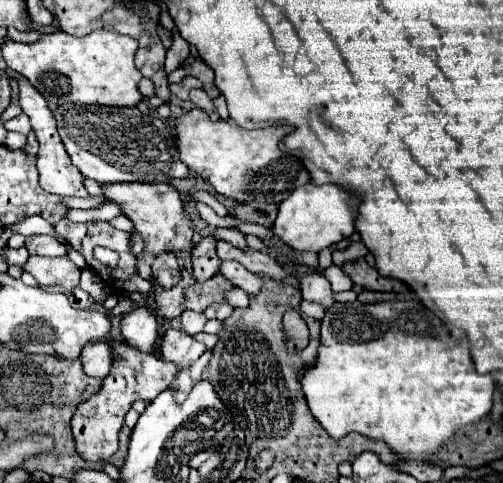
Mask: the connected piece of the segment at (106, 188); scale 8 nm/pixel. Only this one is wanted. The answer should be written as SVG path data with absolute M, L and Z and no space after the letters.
M112 182L102 184L102 194L108 202L114 202L122 208L122 214L128 216L136 230L144 238L144 256L138 260L138 274L146 280L152 280L151 263L164 252L173 252L181 263L180 252L188 252L192 244L192 220L184 212L184 202L178 192L168 184L144 184L144 182Z

